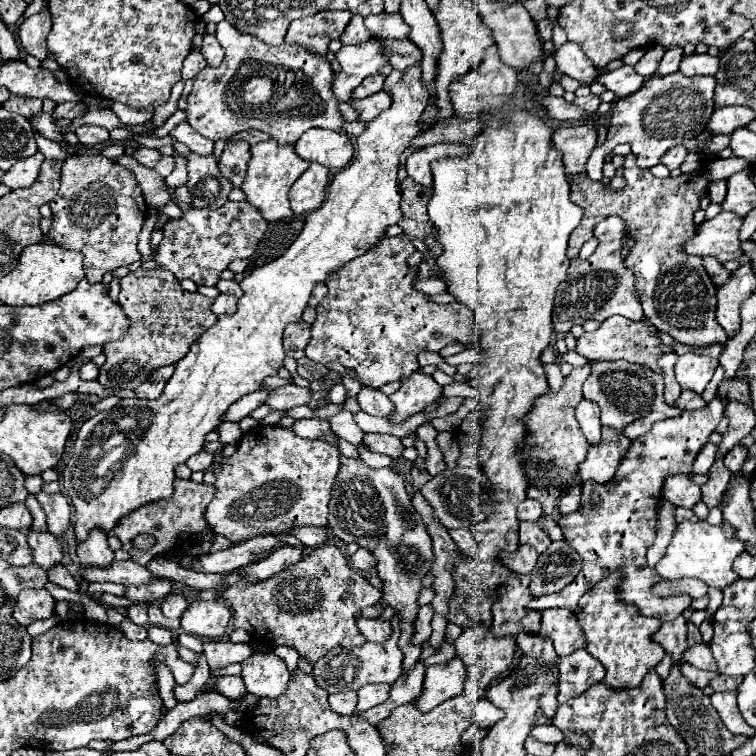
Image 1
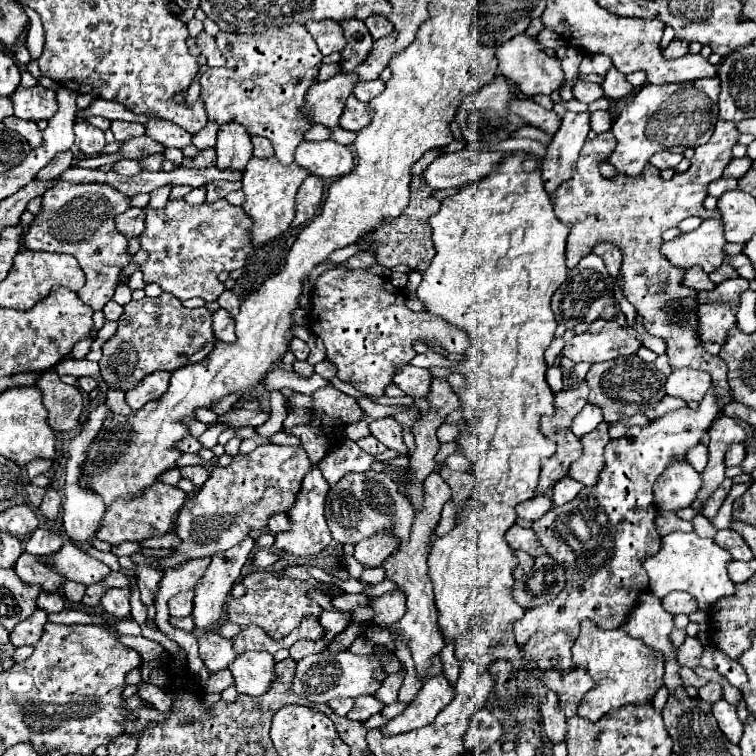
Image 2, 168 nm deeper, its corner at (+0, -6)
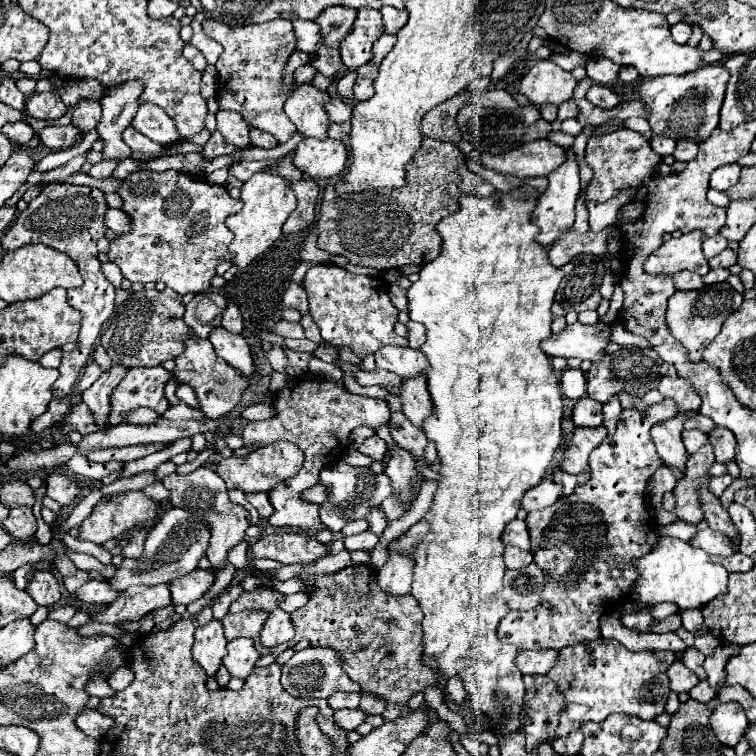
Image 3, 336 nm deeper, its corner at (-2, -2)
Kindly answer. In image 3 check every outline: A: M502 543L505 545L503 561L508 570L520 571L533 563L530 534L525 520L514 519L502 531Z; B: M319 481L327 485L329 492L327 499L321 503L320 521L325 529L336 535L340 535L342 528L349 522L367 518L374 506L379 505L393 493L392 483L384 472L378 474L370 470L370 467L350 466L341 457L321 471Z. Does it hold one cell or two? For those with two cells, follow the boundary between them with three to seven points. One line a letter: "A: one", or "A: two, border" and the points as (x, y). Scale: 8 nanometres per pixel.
A: two, border (505, 546), (514, 545), (530, 552)
B: one

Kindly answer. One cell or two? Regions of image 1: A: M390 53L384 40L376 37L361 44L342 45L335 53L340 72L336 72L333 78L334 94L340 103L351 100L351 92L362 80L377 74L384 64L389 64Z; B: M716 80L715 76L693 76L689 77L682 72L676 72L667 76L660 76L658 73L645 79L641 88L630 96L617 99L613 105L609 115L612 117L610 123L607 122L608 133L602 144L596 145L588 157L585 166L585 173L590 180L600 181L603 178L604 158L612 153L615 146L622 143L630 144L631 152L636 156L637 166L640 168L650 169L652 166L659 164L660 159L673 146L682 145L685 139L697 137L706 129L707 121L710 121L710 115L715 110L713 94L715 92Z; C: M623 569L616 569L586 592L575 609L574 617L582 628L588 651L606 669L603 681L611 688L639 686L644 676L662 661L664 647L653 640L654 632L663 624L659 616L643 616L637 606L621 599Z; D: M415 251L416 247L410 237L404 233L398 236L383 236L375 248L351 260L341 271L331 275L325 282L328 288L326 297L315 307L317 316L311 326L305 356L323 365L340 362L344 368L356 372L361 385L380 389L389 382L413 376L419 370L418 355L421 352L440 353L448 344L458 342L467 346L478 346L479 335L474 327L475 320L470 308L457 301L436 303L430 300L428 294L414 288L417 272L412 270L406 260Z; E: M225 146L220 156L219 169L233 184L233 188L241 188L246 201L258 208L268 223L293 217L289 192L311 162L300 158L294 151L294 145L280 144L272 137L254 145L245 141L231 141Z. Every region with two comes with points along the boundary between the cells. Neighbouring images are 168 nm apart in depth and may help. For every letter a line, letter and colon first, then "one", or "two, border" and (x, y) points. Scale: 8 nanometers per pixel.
A: one
B: one
C: one
D: one
E: two, border (251, 145), (251, 158), (247, 164), (241, 187)

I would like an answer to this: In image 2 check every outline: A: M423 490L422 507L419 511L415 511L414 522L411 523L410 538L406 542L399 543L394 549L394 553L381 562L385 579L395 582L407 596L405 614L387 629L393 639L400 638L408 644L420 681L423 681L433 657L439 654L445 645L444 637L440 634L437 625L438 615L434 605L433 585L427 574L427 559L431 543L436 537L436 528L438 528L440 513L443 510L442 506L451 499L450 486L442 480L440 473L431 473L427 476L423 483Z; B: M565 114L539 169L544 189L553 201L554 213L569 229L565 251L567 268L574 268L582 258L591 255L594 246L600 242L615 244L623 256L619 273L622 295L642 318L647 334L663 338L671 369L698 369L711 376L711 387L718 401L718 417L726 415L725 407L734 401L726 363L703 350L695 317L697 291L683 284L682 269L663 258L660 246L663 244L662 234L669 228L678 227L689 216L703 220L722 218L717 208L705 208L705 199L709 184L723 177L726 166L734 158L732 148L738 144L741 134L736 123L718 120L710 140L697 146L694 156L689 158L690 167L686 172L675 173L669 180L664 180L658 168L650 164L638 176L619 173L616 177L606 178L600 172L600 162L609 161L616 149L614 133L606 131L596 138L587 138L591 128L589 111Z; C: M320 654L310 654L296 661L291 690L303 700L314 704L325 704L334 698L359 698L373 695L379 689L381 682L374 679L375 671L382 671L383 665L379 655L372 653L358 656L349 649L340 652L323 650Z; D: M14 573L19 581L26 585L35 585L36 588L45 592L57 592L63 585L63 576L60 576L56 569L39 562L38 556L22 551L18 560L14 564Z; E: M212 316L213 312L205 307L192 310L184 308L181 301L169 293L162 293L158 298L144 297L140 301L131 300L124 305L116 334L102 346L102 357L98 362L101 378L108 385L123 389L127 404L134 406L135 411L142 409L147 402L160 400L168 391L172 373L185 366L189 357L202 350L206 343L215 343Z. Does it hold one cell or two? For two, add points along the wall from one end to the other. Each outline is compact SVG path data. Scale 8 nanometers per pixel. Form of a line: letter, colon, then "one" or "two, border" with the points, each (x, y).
A: one
B: two, border (587, 138), (579, 150), (574, 173), (557, 189), (554, 193), (553, 201)
C: one
D: one
E: two, border (171, 373), (165, 370), (154, 371), (125, 391)

